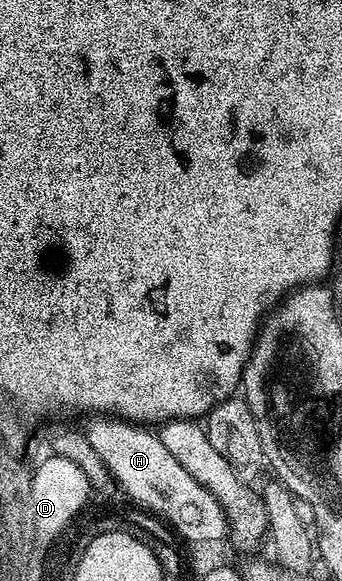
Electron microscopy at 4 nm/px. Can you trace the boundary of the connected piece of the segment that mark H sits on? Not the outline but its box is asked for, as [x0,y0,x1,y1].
[83,413,228,544]

